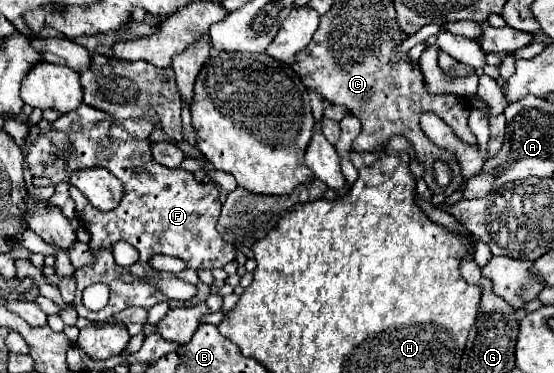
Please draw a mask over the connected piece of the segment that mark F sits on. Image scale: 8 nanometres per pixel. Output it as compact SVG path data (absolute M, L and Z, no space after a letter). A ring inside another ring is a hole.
M80 104L74 112L60 116L54 124L42 120L40 126L30 128L28 132L26 162L34 176L48 176L54 184L58 184L58 182L68 182L72 170L86 166L88 168L104 166L124 184L124 198L120 206L112 212L100 212L86 200L86 196L78 188L70 186L70 196L76 202L76 216L92 236L90 250L94 254L92 266L84 266L76 270L78 292L74 298L74 306L78 316L82 318L106 322L128 306L152 308L156 302L164 302L164 300L172 306L184 304L182 300L168 300L158 288L154 288L148 282L134 282L134 284L118 282L116 276L124 270L130 270L132 274L152 274L160 278L180 278L186 282L194 282L194 274L198 268L208 268L208 270L224 268L228 262L236 258L234 246L224 242L216 230L216 222L222 208L216 184L214 182L200 184L194 180L192 172L186 172L182 168L170 170L154 162L148 140L148 134L154 130L154 126L156 126L154 120L138 120L138 122L128 120L126 124L122 124L112 116L106 116L106 112L98 112L96 108ZM114 240L126 240L132 246L136 246L136 250L140 252L140 260L128 268L118 266L110 252ZM154 254L180 258L188 264L188 270L180 272L178 276L172 272L158 272L148 264L148 260ZM94 282L106 282L110 286L110 300L98 312L92 312L82 304L82 292Z

